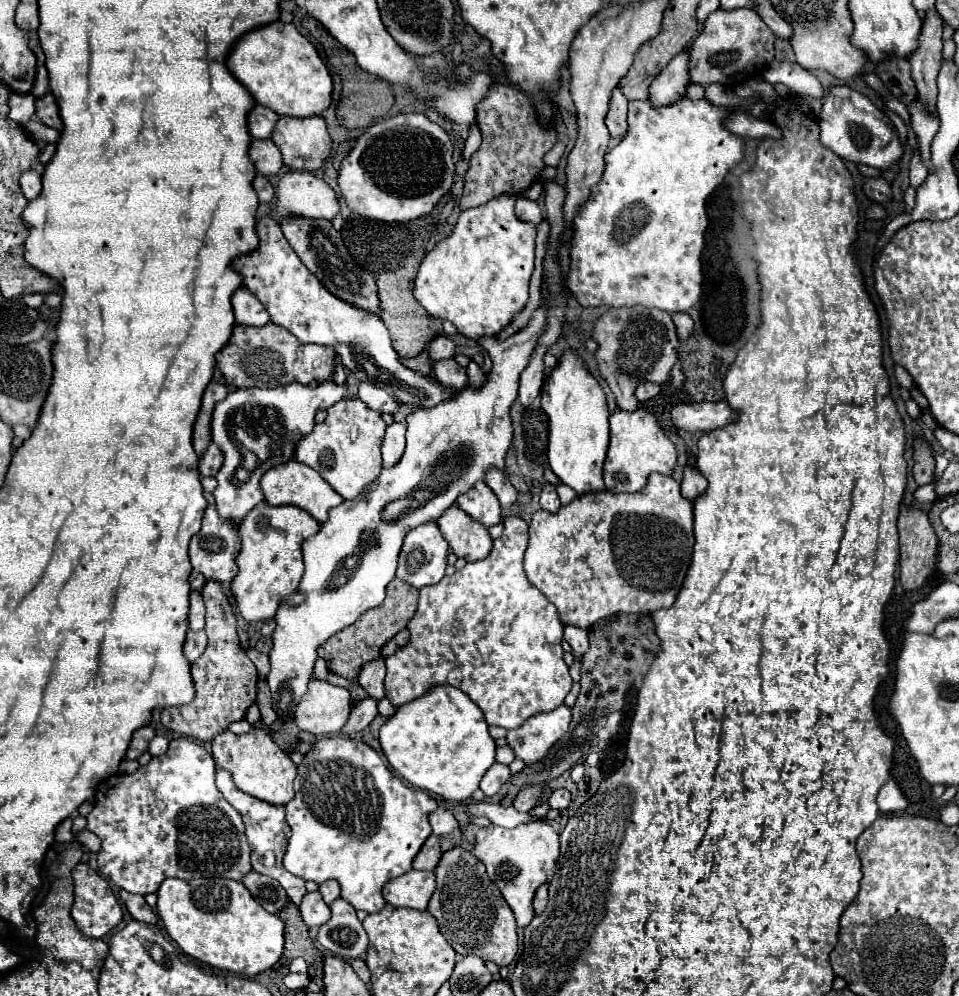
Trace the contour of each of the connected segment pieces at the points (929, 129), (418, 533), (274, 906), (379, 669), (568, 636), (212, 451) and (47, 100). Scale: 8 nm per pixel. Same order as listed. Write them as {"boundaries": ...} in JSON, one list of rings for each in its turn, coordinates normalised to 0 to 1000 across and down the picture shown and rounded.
{"boundaries":[[[[958,100],[950,102],[948,112],[950,112],[950,129],[952,129],[952,133],[956,135],[956,139],[960,143],[960,159],[962,159],[965,167],[971,171],[973,167],[971,167],[971,161],[969,161],[969,147],[971,147],[973,137],[979,131],[979,120],[967,116],[965,110],[962,110],[962,104]]],[[[454,524],[429,532],[416,556],[414,580],[433,590],[458,584],[464,578],[466,552],[468,548]]],[[[262,876],[251,886],[268,902],[268,906],[283,918],[289,918],[301,906],[301,902],[299,902],[297,894],[291,890],[291,886],[283,884],[281,880],[274,880],[270,876]]],[[[399,659],[393,663],[387,663],[376,669],[372,677],[372,685],[385,695],[387,701],[395,703],[399,701],[399,679],[401,679],[401,663]]],[[[589,629],[589,643],[597,651],[600,659],[608,659],[610,653],[614,653],[614,641],[612,635],[602,629]]],[[[218,446],[218,450],[214,452],[214,456],[208,462],[208,474],[210,478],[224,478],[226,472],[233,466],[233,458],[228,454],[228,450],[224,446]]],[[[49,92],[45,98],[39,100],[39,116],[43,118],[45,124],[57,129],[57,131],[66,131],[66,120],[64,120],[64,114],[62,114],[62,106],[59,106],[59,100],[53,92]]]]}

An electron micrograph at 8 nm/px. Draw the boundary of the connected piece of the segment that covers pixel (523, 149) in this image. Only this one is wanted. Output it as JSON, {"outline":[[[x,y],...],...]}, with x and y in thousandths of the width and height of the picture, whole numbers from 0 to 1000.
{"outline":[[[514,84],[508,98],[497,108],[497,127],[504,135],[504,145],[489,163],[483,195],[479,199],[481,211],[502,207],[520,195],[543,195],[566,171],[566,157],[581,143],[577,129],[566,131],[560,124],[554,100],[529,84]]]}

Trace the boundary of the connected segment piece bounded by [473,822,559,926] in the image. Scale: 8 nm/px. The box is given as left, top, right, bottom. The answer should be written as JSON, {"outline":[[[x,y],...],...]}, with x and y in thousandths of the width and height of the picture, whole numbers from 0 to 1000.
{"outline":[[[556,825],[535,833],[508,829],[497,835],[493,857],[506,865],[508,878],[520,890],[525,902],[533,910],[539,930],[550,930],[556,924],[556,900],[562,890],[575,884],[579,865],[583,861],[583,837],[568,825]]]}

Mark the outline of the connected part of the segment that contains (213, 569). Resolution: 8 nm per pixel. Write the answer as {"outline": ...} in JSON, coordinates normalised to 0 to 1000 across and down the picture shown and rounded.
{"outline":[[[218,506],[212,518],[212,528],[210,532],[199,540],[197,546],[197,560],[201,566],[201,572],[210,574],[214,578],[214,582],[224,582],[233,588],[233,592],[237,594],[243,578],[247,576],[247,566],[245,566],[245,558],[249,554],[249,538],[247,538],[247,528],[243,528],[241,524],[230,522],[230,518],[226,516],[224,508]]]}

